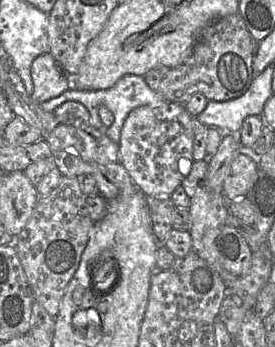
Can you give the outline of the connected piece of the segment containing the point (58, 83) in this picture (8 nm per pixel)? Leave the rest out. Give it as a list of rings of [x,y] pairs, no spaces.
[[[44,53],[31,65],[34,84],[31,98],[38,103],[55,98],[72,88],[72,79],[58,65],[52,54]]]

